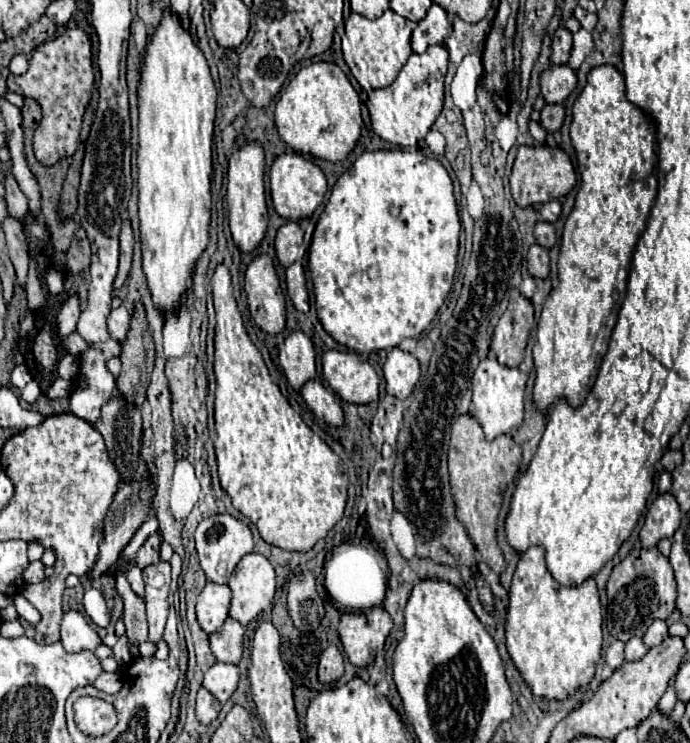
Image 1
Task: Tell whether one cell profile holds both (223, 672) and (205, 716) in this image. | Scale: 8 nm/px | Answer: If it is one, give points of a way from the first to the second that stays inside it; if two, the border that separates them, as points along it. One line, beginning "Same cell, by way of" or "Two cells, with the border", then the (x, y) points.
Two cells, with the border (203, 686), (205, 687), (205, 689), (208, 689), (222, 704)

